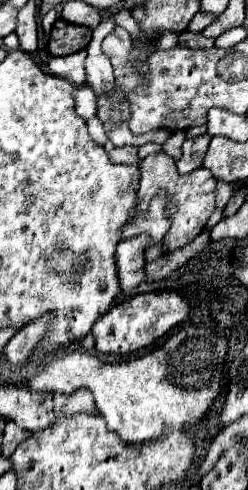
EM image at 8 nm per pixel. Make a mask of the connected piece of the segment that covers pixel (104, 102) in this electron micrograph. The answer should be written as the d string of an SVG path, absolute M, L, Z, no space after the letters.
M111 89L109 93L103 93L97 103L97 117L107 127L107 139L113 141L115 147L141 147L145 143L159 143L163 145L169 137L171 131L157 129L153 133L145 135L133 135L129 129L129 117L131 117L131 105L121 89Z

